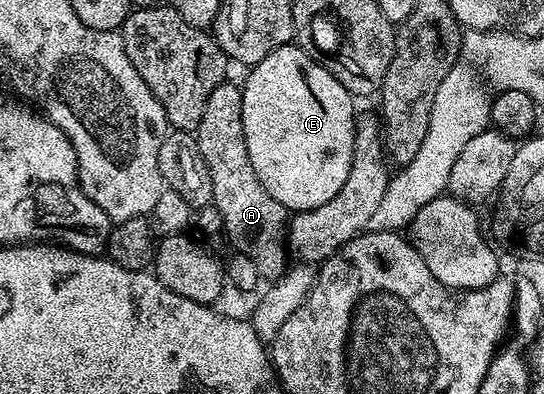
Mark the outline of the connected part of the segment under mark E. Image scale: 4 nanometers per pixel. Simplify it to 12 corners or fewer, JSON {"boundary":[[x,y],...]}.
{"boundary":[[298,44],[241,83],[260,184],[288,212],[352,168],[355,99]]}

